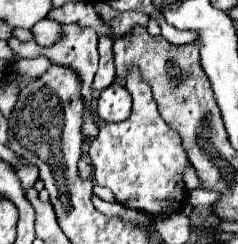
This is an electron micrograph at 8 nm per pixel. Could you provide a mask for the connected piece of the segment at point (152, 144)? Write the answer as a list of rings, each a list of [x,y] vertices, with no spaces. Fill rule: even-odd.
[[[130,70],[124,86],[134,100],[132,114],[124,122],[102,126],[92,140],[88,156],[94,166],[94,180],[98,186],[110,188],[116,202],[126,208],[140,210],[148,216],[170,214],[174,210],[170,210],[166,200],[174,200],[172,208],[182,208],[188,200],[184,184],[184,170],[190,166],[188,154],[180,144],[178,132],[174,132],[158,114],[150,86],[142,80],[138,70]]]

